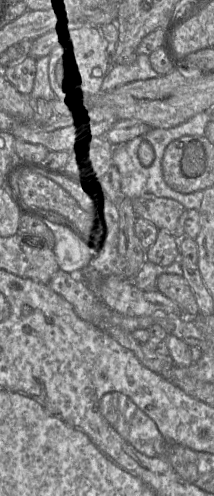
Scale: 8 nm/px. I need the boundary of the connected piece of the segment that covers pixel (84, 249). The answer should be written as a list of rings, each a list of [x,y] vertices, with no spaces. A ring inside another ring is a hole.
[[[43,217],[44,222],[55,236],[55,253],[59,269],[70,274],[86,267],[92,257],[92,247],[72,232],[69,226],[56,223]]]

